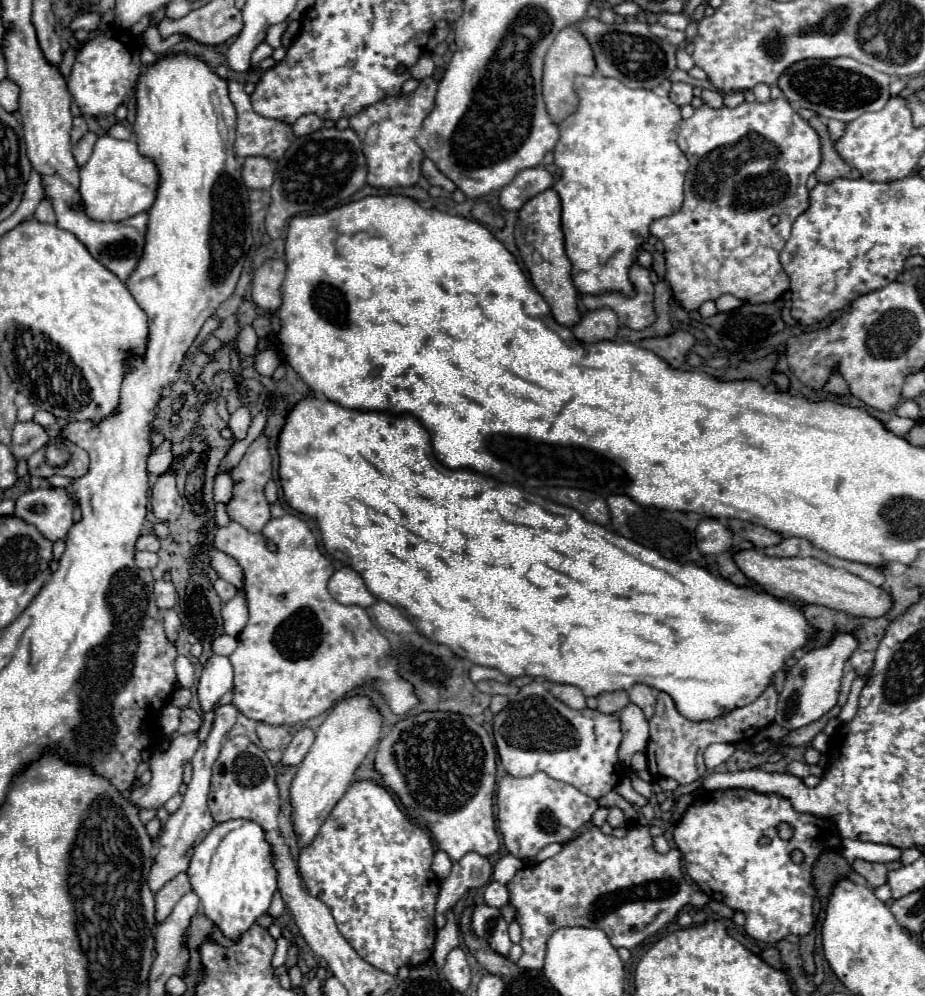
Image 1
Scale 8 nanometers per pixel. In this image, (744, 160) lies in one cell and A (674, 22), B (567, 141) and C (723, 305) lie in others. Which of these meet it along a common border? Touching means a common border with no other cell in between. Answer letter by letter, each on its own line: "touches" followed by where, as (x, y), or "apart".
A: apart
B: touches (684, 179)
C: touches (732, 295)

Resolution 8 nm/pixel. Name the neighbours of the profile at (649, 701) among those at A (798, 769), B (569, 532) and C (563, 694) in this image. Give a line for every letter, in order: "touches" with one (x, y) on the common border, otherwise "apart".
A: apart
B: touches (642, 683)
C: apart

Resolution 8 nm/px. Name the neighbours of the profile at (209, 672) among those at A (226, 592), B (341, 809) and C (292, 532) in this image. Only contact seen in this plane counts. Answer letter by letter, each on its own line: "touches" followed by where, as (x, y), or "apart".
A: apart
B: apart
C: touches (232, 671)

